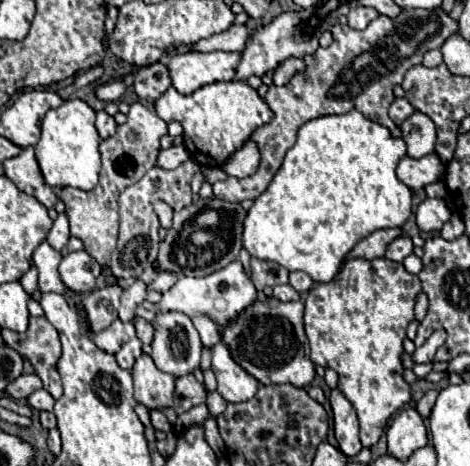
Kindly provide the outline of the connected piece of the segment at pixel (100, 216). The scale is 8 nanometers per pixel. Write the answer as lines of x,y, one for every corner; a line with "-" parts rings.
133,104
127,122
117,126
117,134
103,140
99,144
101,154
101,174
99,184
85,192
79,188
61,188
57,196
65,202
67,218
71,224
71,236
79,238
87,250
89,256
93,256
101,266
109,266
111,252
117,244
119,234
119,214
117,214
117,194
121,194
127,186
135,184
143,178
147,170
151,170
159,156
159,138
167,134
167,124
147,106

